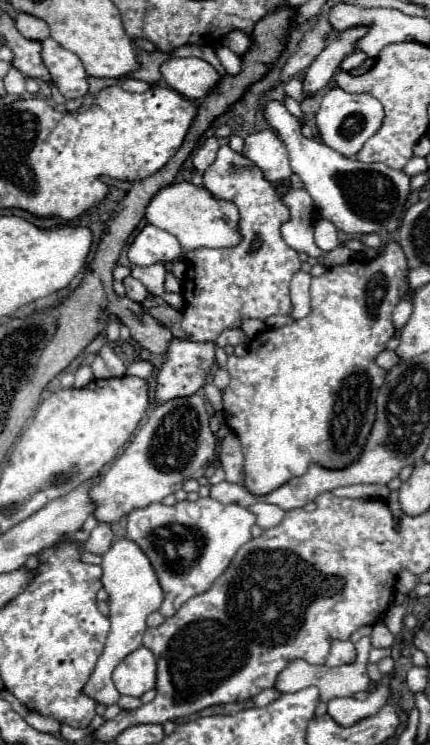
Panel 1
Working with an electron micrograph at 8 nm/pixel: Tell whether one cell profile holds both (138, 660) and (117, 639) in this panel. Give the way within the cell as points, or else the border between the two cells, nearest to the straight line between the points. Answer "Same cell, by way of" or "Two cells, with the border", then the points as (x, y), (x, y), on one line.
Two cells, with the border (121, 695), (112, 680), (112, 674), (116, 666), (128, 654), (131, 654), (143, 645)

